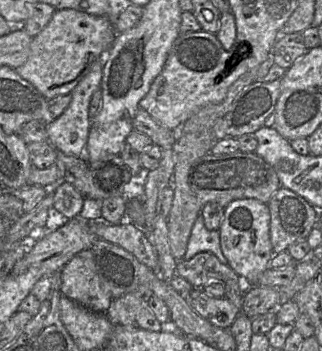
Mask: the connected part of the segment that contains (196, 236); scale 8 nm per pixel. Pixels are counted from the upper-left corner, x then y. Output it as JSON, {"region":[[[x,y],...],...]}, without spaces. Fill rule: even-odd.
{"region":[[[199,214],[189,237],[184,260],[190,260],[193,256],[201,252],[212,253],[221,263],[228,264],[221,250],[219,231],[208,230],[204,225],[202,215]]]}

